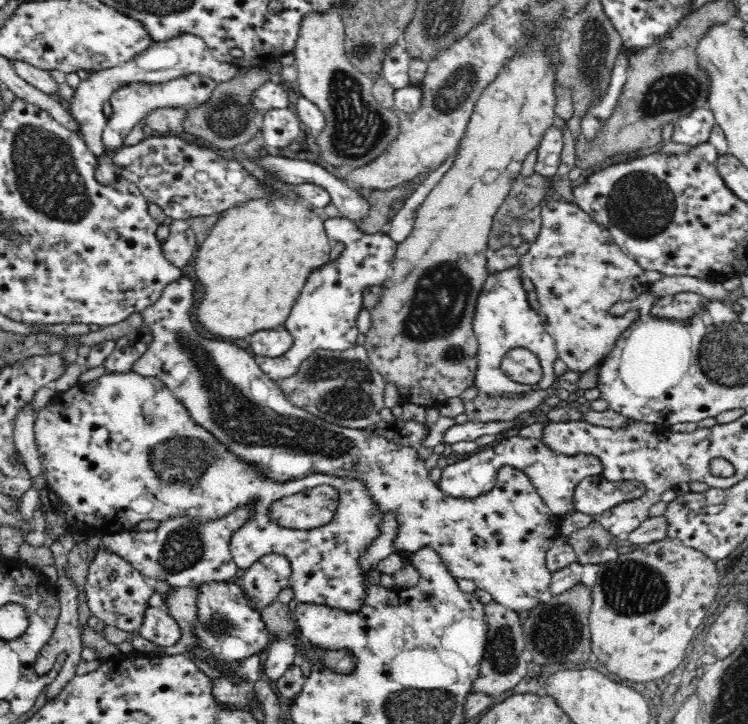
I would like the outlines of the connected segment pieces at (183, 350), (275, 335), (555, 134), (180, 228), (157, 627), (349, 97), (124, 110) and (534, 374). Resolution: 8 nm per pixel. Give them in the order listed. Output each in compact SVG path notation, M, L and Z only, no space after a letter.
M182 276L168 284L160 299L142 312L143 323L149 327L153 342L132 371L162 380L202 429L214 435L220 444L228 446L228 452L238 455L242 461L258 465L258 469L274 481L285 483L314 473L350 476L350 479L364 481L368 495L374 499L382 516L387 512L397 512L399 531L393 542L396 553L406 556L424 546L431 546L452 575L473 580L477 588L486 590L494 601L514 612L527 612L542 602L542 594L549 590L552 578L547 569L546 552L560 536L560 519L547 507L532 481L521 470L503 466L498 470L495 487L485 495L473 499L447 496L430 479L424 462L418 459L416 448L390 442L377 432L328 423L294 406L279 389L278 383L262 371L255 358L235 342L223 339L216 342L198 334L192 322L195 290L194 282Z
M284 328L262 330L254 333L247 340L256 357L277 358L288 353L293 346L292 333Z
M554 126L546 130L537 146L535 171L542 176L554 178L560 166L562 146L564 146L562 131Z
M187 219L173 220L169 225L169 236L160 244L164 257L182 269L197 250L197 238Z
M148 606L144 612L144 624L139 634L161 647L174 646L181 637L181 628L177 620L166 609Z
M332 4L328 12L308 12L300 24L294 46L297 83L301 96L313 102L324 115L324 128L316 135L320 161L336 173L366 166L386 152L398 132L398 109L390 110L374 99L376 74L360 72L348 59L345 48L345 28L339 7Z
M187 74L169 82L162 82L162 84L132 82L128 86L120 86L120 90L114 90L109 98L112 113L107 118L101 138L104 143L104 153L98 158L98 166L94 170L94 177L98 183L106 186L120 177L111 158L109 158L109 154L111 150L119 149L122 146L123 138L126 138L132 127L136 126L140 120L145 120L149 114L152 114L152 110L158 110L158 108L184 108L187 110L196 108L211 98L216 86L217 83L204 74Z
M526 348L511 349L503 357L501 369L508 378L520 384L536 385L542 380L543 367L539 359Z

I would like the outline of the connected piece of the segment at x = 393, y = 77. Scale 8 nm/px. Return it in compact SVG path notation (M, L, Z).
M402 42L387 48L380 74L395 92L411 85L408 74L409 62L410 56Z

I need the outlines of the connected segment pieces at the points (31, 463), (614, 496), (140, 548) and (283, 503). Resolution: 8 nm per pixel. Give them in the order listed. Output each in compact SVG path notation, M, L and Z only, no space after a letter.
M32 401L27 402L16 416L14 422L14 444L19 456L23 459L23 464L29 472L30 479L36 478L40 472L43 472L38 449L36 448L36 437L34 435L34 414L31 414L34 408Z
M600 473L587 476L576 485L572 508L575 512L599 517L620 502L628 503L645 492L646 487L638 481L611 481Z
M234 509L232 516L202 522L191 516L170 516L155 530L106 534L102 544L144 576L166 581L170 586L194 587L204 582L230 582L238 570L230 550L232 535L252 516L252 509Z
M320 485L278 498L270 504L270 517L282 527L310 530L330 522L336 514L338 503L337 490L332 486Z

